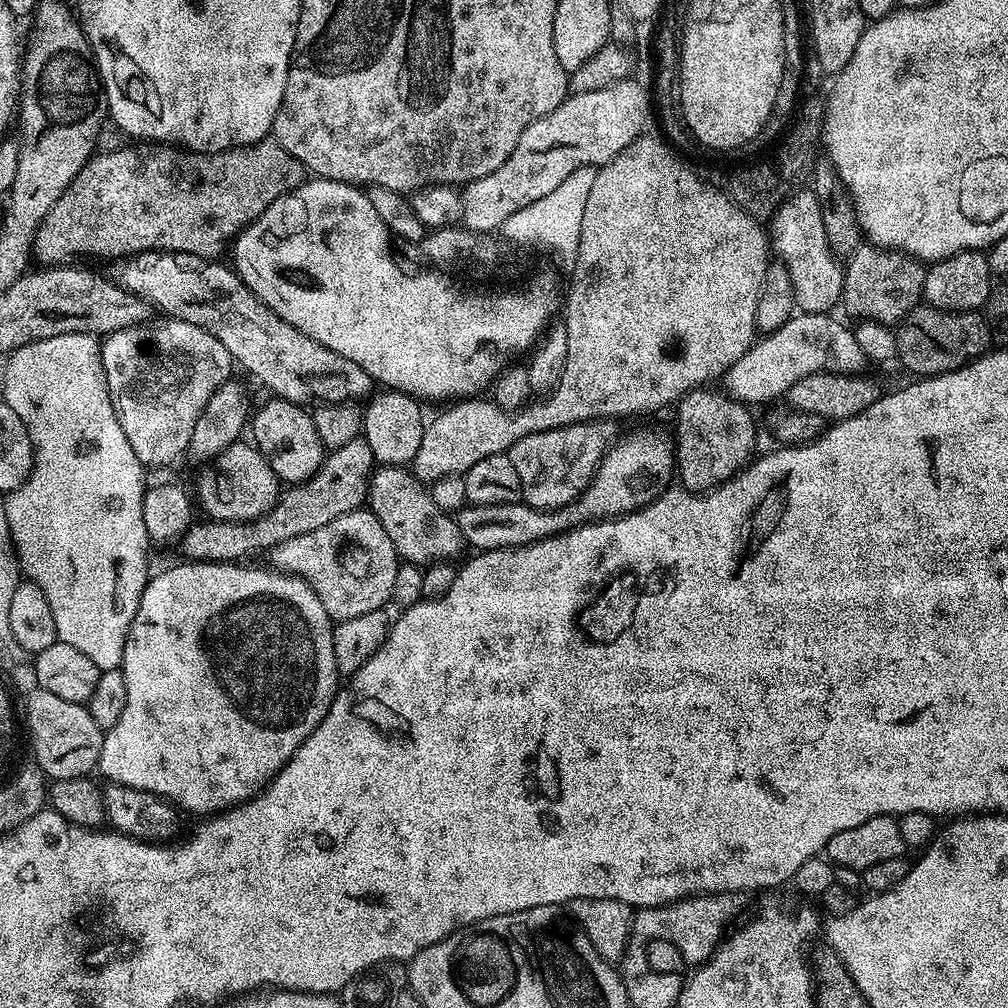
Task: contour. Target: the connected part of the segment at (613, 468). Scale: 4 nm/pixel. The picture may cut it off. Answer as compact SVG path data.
M652 436L649 440L632 440L629 444L620 444L611 449L601 461L596 473L596 479L591 487L580 496L575 504L555 510L531 508L529 504L474 504L465 506L455 513L454 519L464 536L465 545L473 544L476 550L493 552L495 548L520 548L524 544L533 544L545 540L547 536L556 536L560 532L569 532L581 524L590 524L624 516L628 512L638 512L652 500L657 500L663 492L667 492L674 480L674 452L664 440Z

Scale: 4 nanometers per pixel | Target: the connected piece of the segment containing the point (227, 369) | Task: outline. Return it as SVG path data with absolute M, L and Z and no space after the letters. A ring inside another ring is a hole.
M153 319L151 322L136 324L133 328L123 328L117 332L111 332L109 336L103 337L100 346L100 357L102 358L102 366L110 390L110 402L114 406L114 414L122 426L122 431L126 433L126 442L130 442L130 450L134 450L134 454L145 466L168 464L171 460L176 460L180 455L185 455L188 452L190 434L194 434L194 422L198 422L202 410L206 410L206 402L210 402L210 398L216 393L218 386L222 386L233 375L232 368L234 369L231 354L226 350L226 346L222 346L222 342L218 342L218 338L214 338L214 334L206 334L206 330L202 330L198 326L190 326L190 322L185 320L156 319L160 320L154 321L155 319Z

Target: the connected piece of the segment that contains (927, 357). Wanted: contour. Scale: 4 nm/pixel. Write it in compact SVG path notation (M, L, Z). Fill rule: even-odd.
M920 304L897 327L897 361L918 378L940 376L965 367L969 360L989 351L992 335L987 317L975 312L946 312L929 304Z

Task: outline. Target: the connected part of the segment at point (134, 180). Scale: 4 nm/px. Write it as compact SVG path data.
M272 138L244 148L228 148L225 152L190 152L163 142L136 142L131 146L117 152L101 151L78 170L74 182L54 202L36 231L34 256L41 265L60 266L71 261L68 260L71 256L126 258L153 250L216 258L229 241L239 236L247 224L254 223L279 196L293 192L306 180L304 165Z

